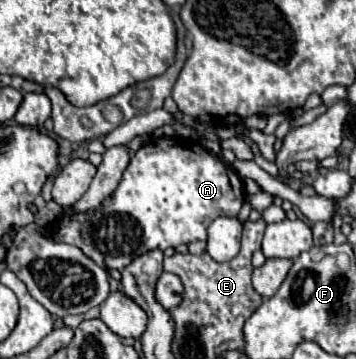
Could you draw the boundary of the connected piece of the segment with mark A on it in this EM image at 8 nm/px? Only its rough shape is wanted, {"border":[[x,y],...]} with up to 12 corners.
{"border":[[185,137],[153,139],[53,241],[105,271],[205,241],[241,177]]}

